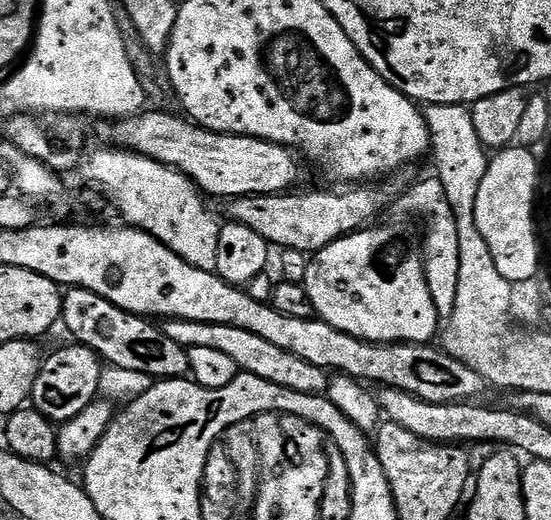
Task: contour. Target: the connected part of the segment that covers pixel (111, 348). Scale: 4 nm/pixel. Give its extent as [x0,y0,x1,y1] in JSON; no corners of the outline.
[60,288,188,379]

